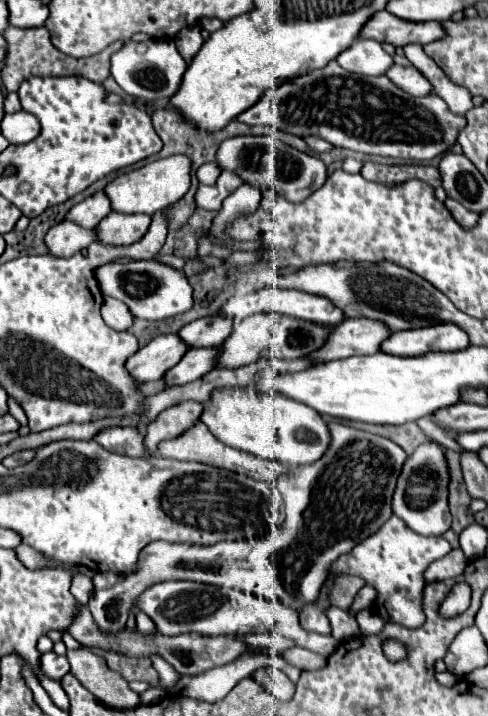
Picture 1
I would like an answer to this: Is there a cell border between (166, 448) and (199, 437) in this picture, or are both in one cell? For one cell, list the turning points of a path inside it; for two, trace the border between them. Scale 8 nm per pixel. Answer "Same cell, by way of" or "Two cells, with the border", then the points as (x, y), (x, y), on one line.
Same cell, by way of (184, 448)

